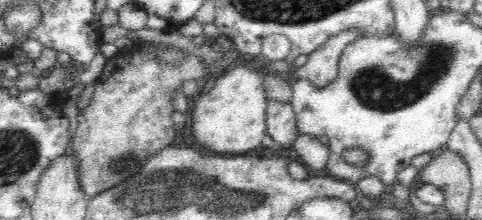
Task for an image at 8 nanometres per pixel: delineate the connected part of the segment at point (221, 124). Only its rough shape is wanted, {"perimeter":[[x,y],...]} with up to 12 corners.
{"perimeter":[[231,65],[192,109],[210,153],[267,135],[263,67]]}

